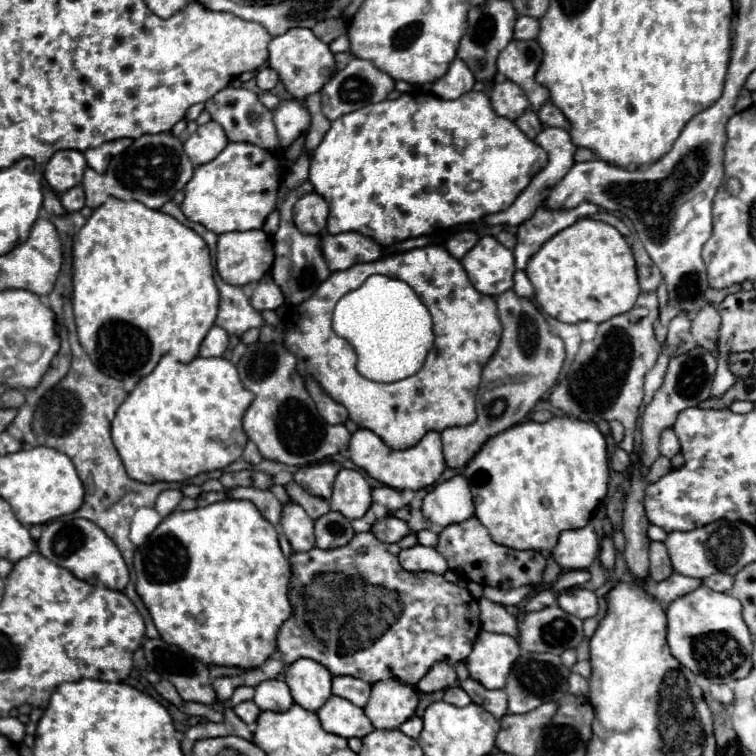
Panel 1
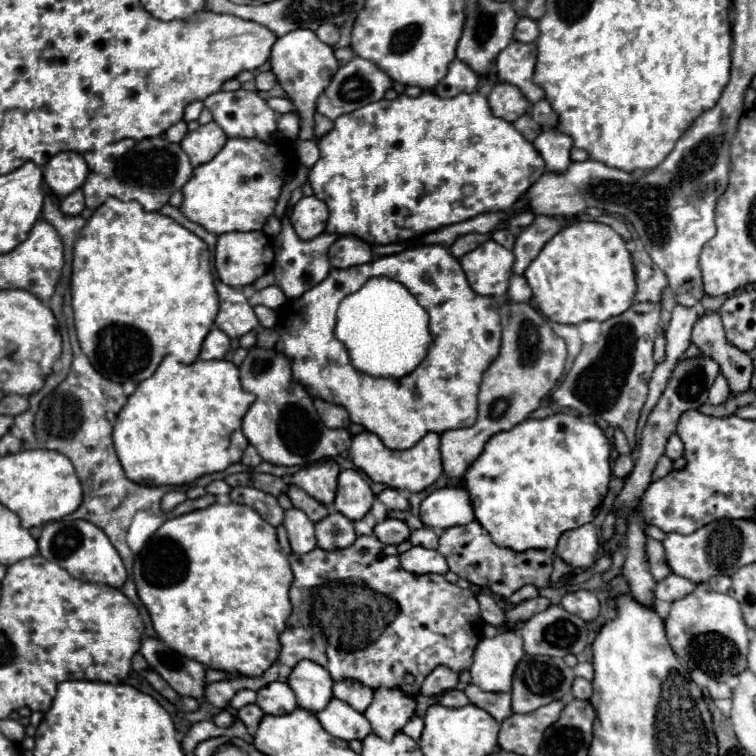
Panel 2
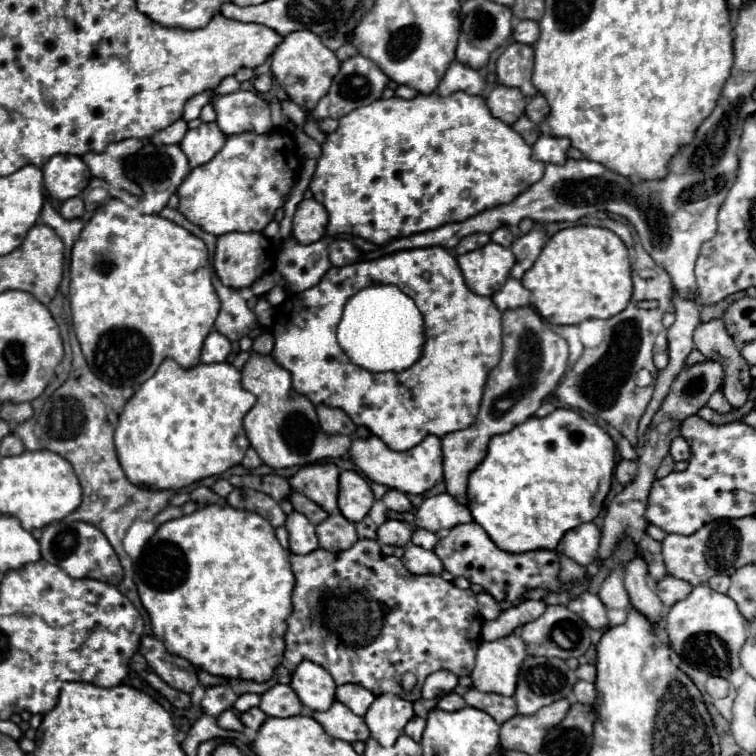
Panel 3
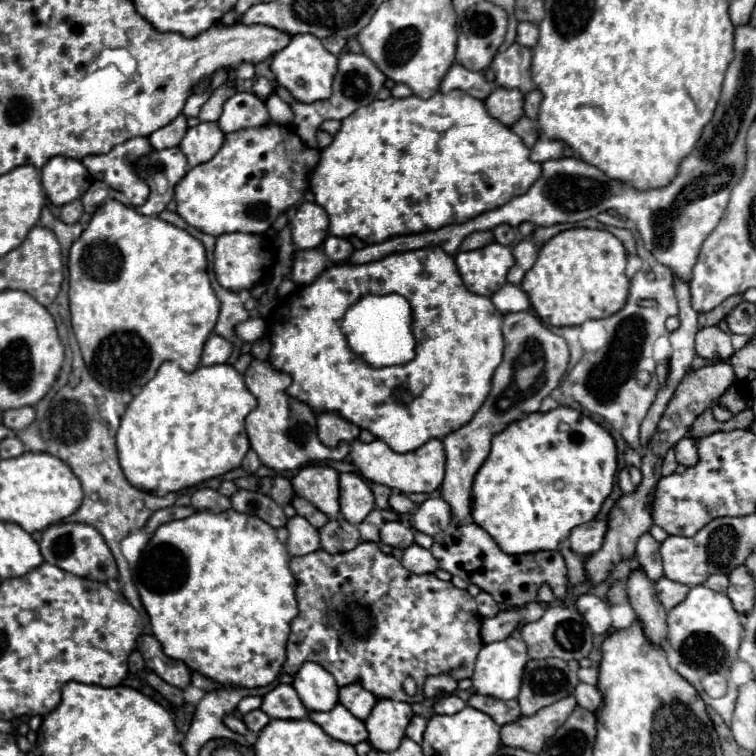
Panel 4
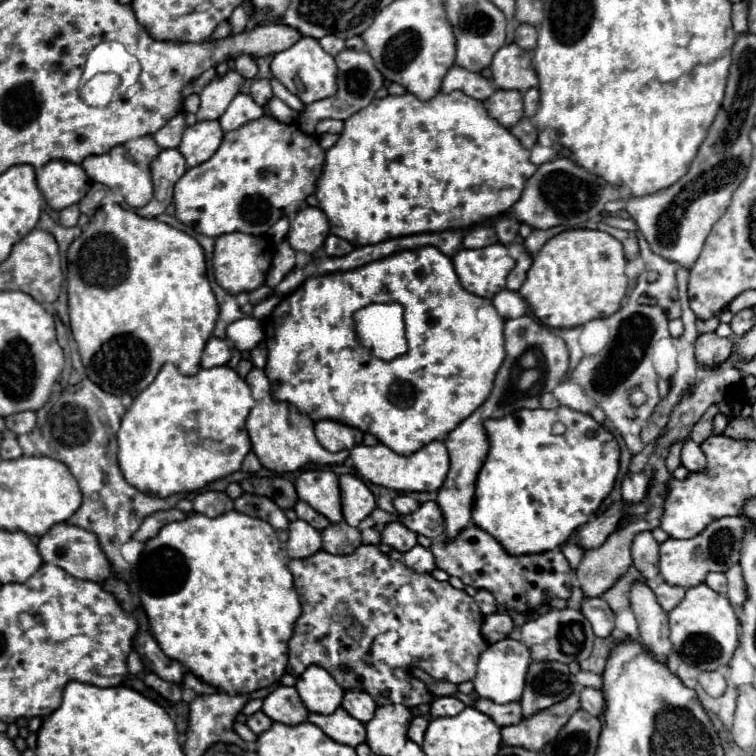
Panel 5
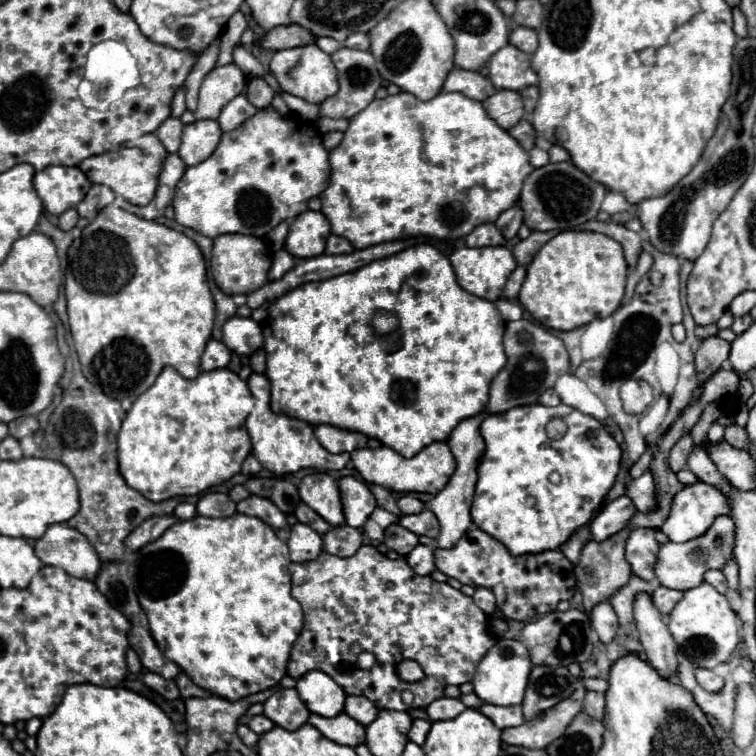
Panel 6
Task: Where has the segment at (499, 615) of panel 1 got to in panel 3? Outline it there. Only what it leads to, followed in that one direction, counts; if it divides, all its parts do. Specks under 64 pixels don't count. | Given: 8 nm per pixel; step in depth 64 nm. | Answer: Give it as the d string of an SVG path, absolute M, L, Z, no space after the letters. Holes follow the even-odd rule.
M480 592L480 594L476 596L476 600L478 600L478 610L480 610L482 618L486 618L486 620L498 618L500 606L498 606L498 602L496 602L488 592Z

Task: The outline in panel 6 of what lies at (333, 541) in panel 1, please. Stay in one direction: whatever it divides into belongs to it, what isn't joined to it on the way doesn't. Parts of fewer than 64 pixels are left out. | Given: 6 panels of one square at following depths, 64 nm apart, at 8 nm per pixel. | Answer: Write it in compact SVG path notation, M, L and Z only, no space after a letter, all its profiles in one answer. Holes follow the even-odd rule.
M348 524L332 528L328 534L322 536L322 540L324 540L324 552L334 556L354 556L362 546L360 530Z

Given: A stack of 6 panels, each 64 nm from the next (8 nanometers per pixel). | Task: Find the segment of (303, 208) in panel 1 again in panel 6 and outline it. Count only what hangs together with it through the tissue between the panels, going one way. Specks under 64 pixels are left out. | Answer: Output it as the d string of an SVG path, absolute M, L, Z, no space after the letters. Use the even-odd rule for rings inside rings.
M306 210L304 214L296 216L294 222L290 224L286 250L294 258L314 258L324 254L328 236L330 236L330 226L324 214Z

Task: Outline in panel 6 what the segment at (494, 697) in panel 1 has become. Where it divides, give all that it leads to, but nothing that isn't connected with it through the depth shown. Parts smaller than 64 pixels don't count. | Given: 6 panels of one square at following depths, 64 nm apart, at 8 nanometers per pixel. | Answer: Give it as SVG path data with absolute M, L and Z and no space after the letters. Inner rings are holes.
M482 704L480 712L484 716L488 716L496 728L504 730L504 728L510 728L510 726L520 726L524 724L524 716L520 718L520 706L492 706L492 704Z

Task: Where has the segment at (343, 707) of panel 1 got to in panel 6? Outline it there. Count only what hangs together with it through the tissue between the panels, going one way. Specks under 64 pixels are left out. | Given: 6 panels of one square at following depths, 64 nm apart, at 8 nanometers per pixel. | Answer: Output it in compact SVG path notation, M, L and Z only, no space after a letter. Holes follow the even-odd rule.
M340 712L334 718L324 718L318 714L312 714L308 720L314 728L318 728L328 740L336 744L344 744L350 748L356 748L364 742L364 726L360 726L356 720L352 720L346 712Z

